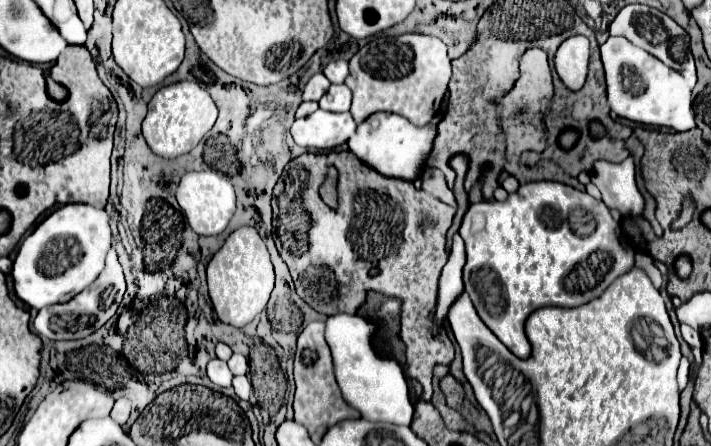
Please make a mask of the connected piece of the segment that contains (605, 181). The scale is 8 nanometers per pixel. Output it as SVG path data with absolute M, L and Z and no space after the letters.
M631 156L619 164L597 160L591 182L601 190L603 202L609 208L617 208L623 216L641 216L643 196L635 184L635 164Z

